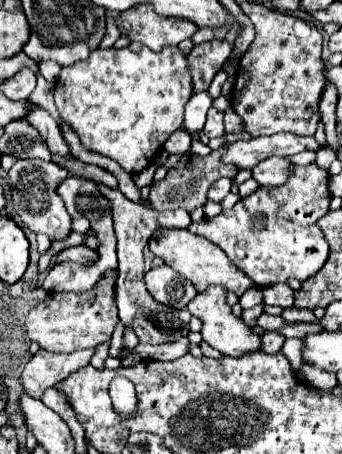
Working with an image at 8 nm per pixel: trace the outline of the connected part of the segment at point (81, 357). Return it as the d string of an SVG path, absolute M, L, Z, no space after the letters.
M40 350L38 354L34 354L28 360L28 364L20 376L20 384L22 384L24 392L34 398L40 398L46 388L52 388L56 382L68 378L68 374L86 366L90 362L92 352L94 350L78 350L72 354L54 354L48 350Z

